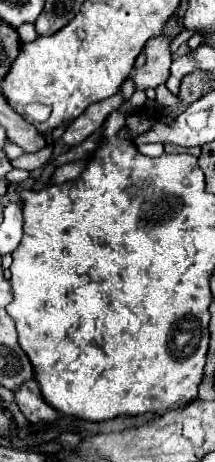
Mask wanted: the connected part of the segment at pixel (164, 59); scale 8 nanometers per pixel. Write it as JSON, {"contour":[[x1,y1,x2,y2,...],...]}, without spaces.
{"contour":[[160,34,156,38,150,38,144,46,146,54,146,64,138,70,134,70,134,84,136,88,156,88,164,84,170,76,170,64,172,64,172,44,174,36,170,34]]}

